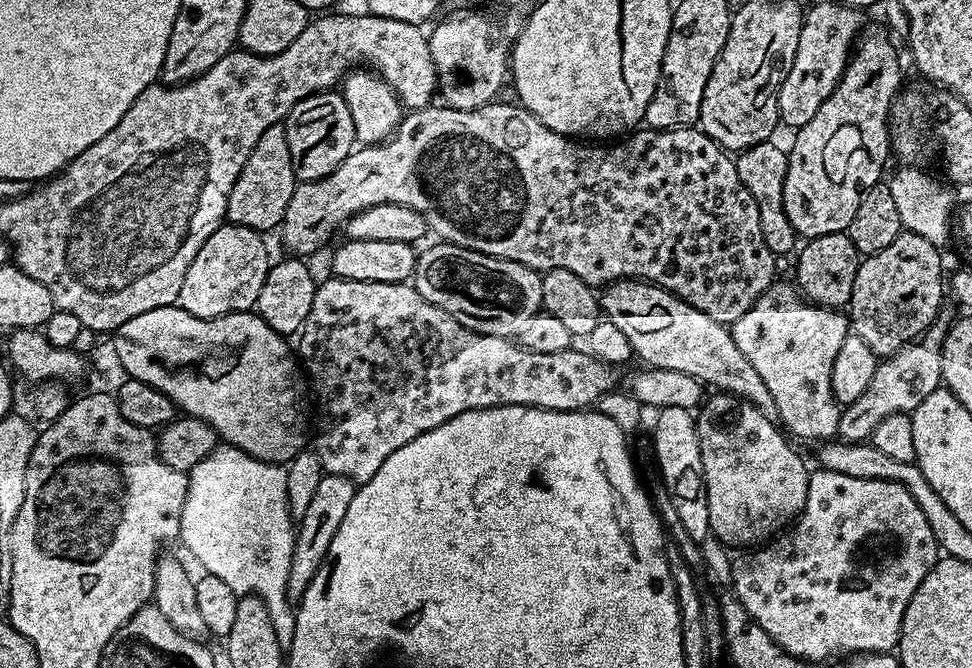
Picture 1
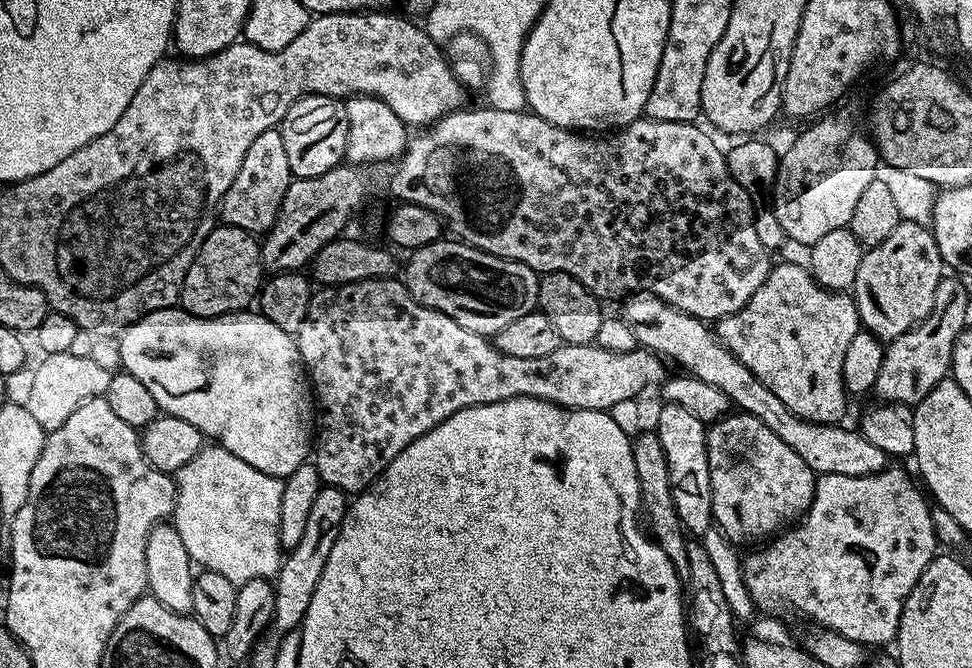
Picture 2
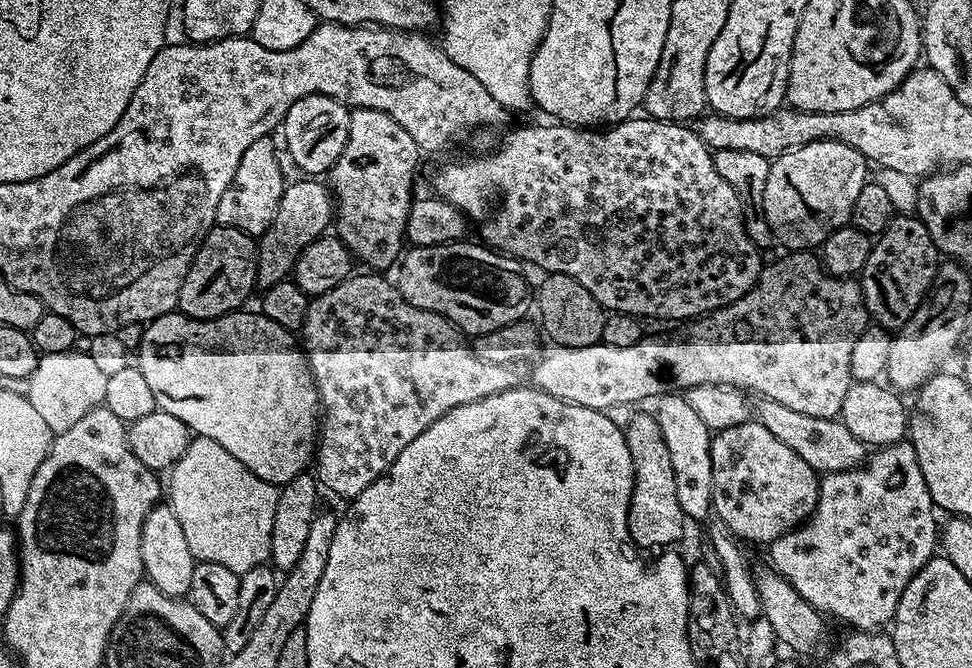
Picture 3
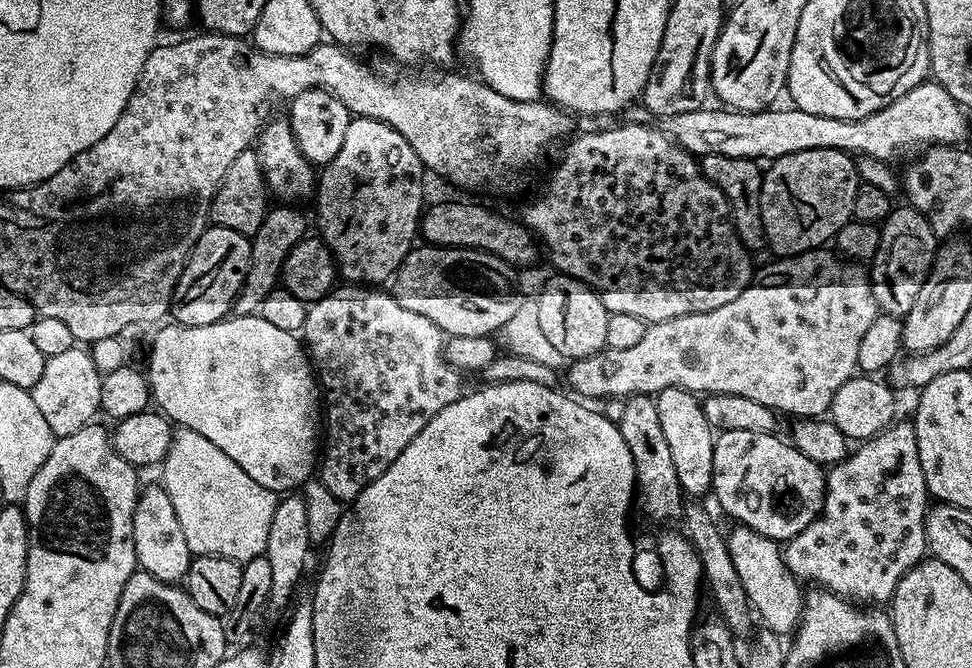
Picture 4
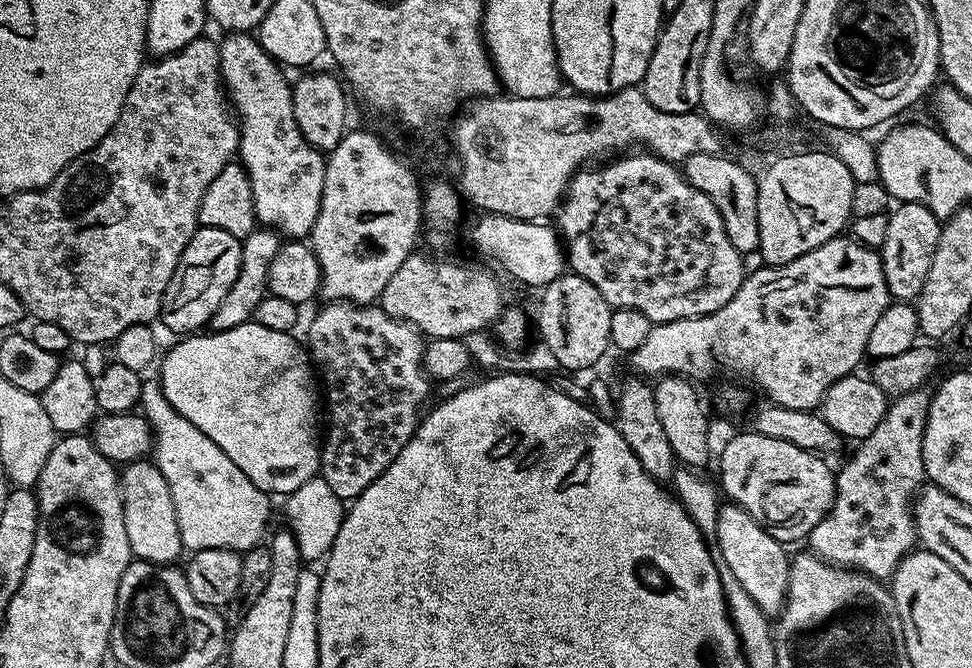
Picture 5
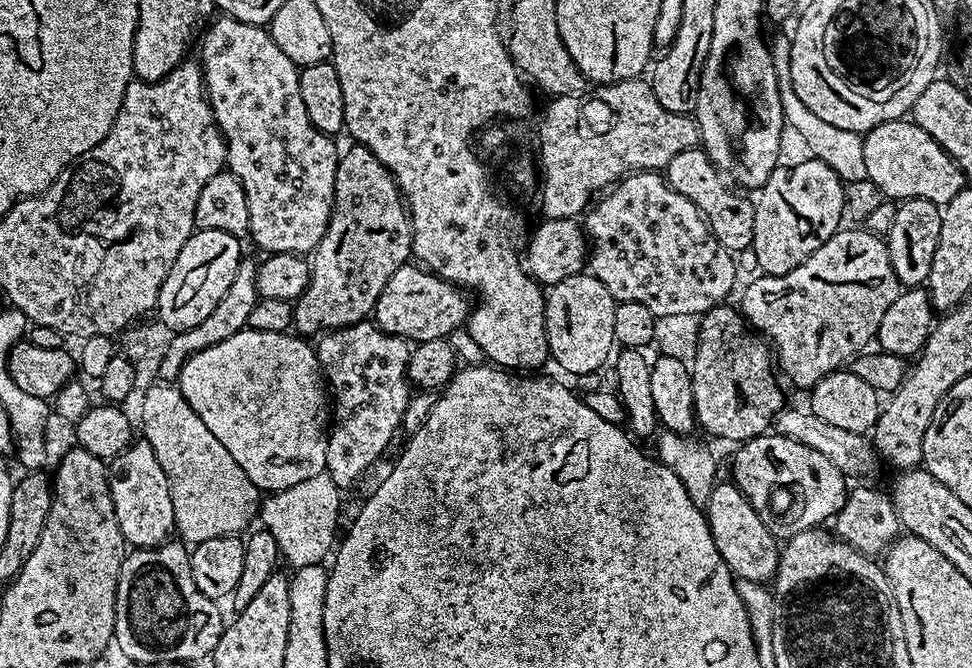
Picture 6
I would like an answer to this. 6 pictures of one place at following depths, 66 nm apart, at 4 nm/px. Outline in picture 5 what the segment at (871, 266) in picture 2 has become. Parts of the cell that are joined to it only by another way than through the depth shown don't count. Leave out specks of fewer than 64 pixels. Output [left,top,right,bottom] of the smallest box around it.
[878,202,942,302]

